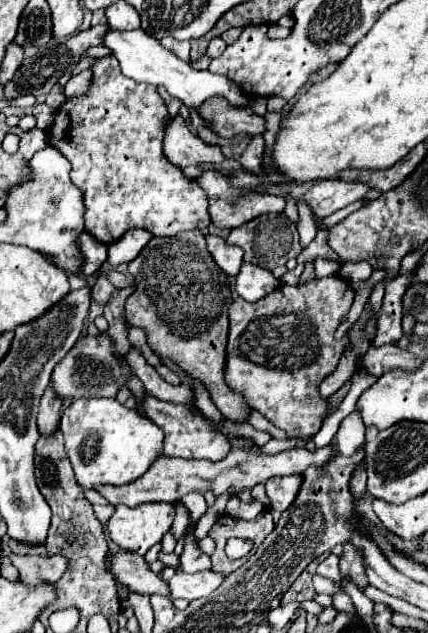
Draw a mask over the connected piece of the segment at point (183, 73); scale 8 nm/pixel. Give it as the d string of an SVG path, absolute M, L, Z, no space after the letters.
M109 28L103 36L103 46L107 46L111 50L111 54L119 60L121 72L125 76L133 78L135 82L165 86L167 92L171 96L179 98L183 102L183 106L187 106L187 108L197 110L197 106L201 106L201 102L205 102L205 98L211 98L211 96L225 96L225 98L229 98L229 102L233 102L233 106L247 106L249 104L247 94L235 82L231 82L225 76L217 76L211 72L201 72L201 70L191 68L189 62L183 62L181 58L177 58L175 52L163 48L157 38L149 36L141 28L135 28L135 30Z

